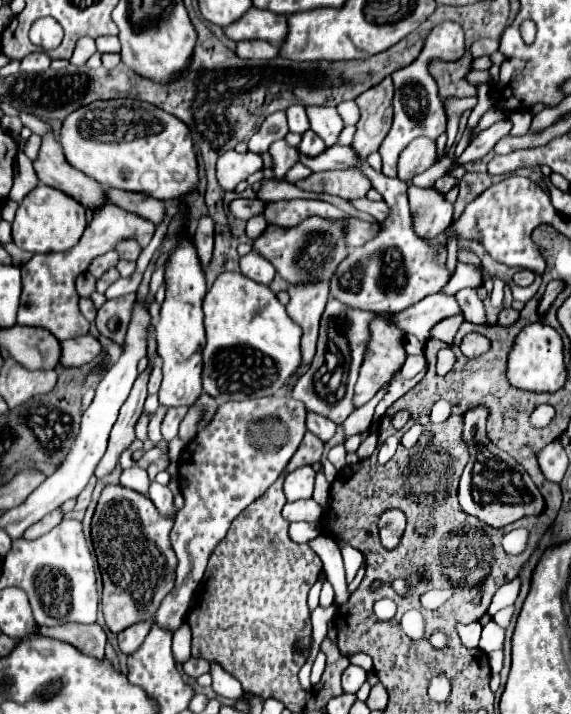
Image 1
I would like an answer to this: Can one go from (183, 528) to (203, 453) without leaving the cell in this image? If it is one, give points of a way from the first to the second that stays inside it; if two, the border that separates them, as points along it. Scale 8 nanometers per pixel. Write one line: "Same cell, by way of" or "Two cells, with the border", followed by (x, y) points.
Same cell, by way of (188, 525), (191, 513)

